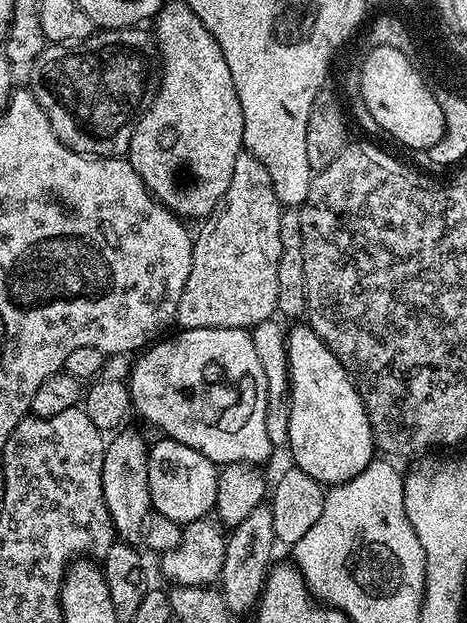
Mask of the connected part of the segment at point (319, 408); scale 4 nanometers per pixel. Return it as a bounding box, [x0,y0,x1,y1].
[287,325,374,485]

